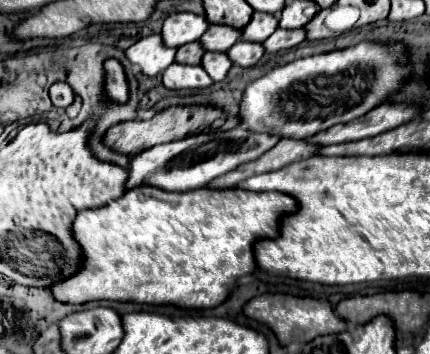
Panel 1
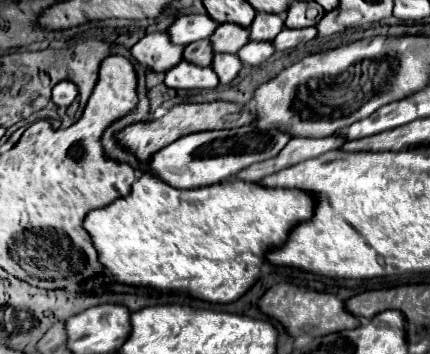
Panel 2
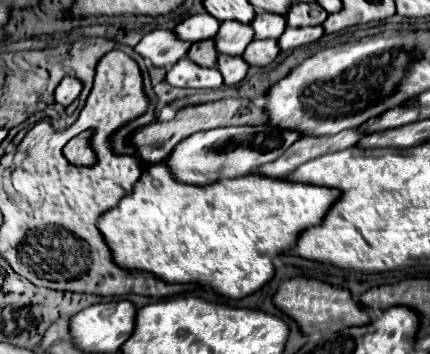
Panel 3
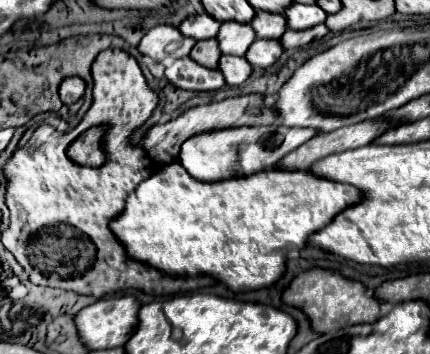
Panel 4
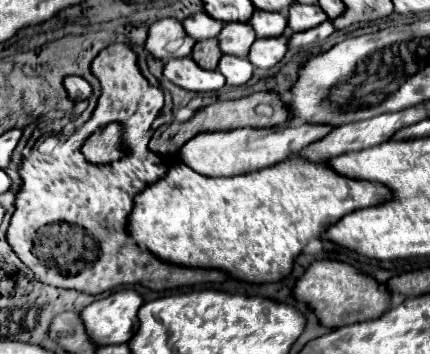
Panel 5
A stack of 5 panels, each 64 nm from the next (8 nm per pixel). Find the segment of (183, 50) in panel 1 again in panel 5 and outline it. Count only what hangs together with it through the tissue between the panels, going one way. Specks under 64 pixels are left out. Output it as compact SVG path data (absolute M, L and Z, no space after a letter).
M216 38L200 40L192 50L192 58L204 70L216 70L216 64L218 64L220 56L222 56L222 52L220 52L220 46L218 46Z

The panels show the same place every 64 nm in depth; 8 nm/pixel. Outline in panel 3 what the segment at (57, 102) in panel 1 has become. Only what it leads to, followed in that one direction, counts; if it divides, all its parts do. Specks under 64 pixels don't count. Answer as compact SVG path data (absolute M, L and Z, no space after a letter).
M66 76L66 78L58 84L58 88L56 88L56 92L54 92L56 102L62 104L62 106L70 106L70 104L80 96L80 90L82 90L80 80L76 80L76 78L72 78L72 76Z

